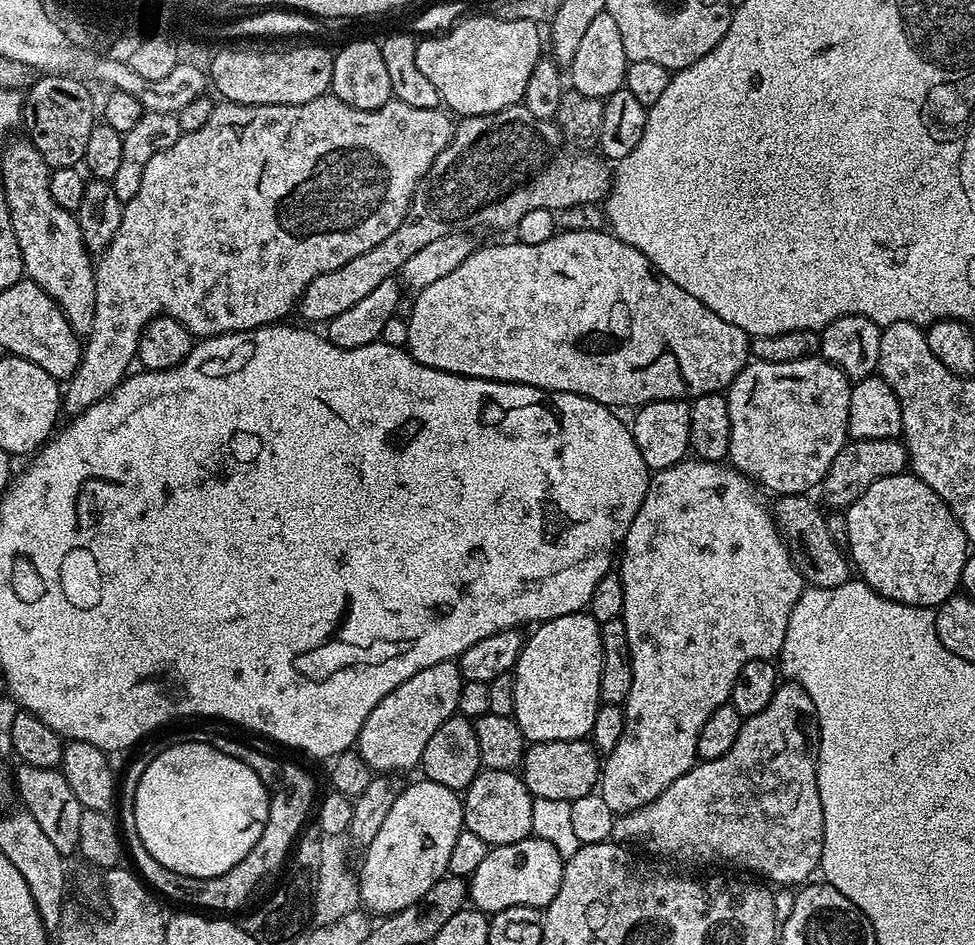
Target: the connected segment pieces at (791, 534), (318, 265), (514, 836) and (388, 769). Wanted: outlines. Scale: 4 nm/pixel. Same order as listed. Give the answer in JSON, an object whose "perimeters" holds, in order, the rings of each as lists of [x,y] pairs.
{"perimeters":[[[[804,494],[794,496],[781,495],[771,501],[770,511],[772,519],[776,521],[776,528],[784,537],[788,545],[788,552],[796,569],[802,574],[805,585],[813,588],[833,588],[842,586],[850,579],[850,560],[845,549],[834,538],[826,528],[825,513],[820,512],[821,505],[815,504]]],[[[331,94],[301,104],[217,103],[210,118],[206,118],[206,126],[183,133],[178,142],[174,142],[174,146],[154,154],[154,158],[146,162],[138,194],[134,194],[134,198],[130,198],[124,204],[122,222],[118,222],[118,234],[114,234],[114,242],[110,242],[110,246],[98,258],[94,268],[94,326],[86,337],[76,373],[63,389],[63,411],[72,418],[79,416],[90,406],[110,395],[126,379],[126,373],[129,371],[127,368],[136,360],[142,330],[155,316],[173,316],[196,338],[221,336],[224,332],[245,332],[283,321],[287,317],[284,315],[291,308],[293,311],[297,307],[306,286],[310,286],[310,282],[318,278],[318,274],[337,272],[339,268],[346,266],[346,262],[350,262],[350,258],[358,258],[358,254],[374,250],[374,246],[390,238],[390,234],[394,234],[394,230],[402,226],[420,179],[430,170],[434,158],[438,158],[438,154],[442,154],[442,150],[450,142],[453,127],[453,117],[447,111],[440,108],[418,110],[418,106],[406,106],[406,102],[395,98],[386,101],[381,108],[373,112],[358,110]]],[[[484,768],[463,793],[464,828],[472,831],[484,846],[513,844],[532,835],[534,797],[515,771]]],[[[447,660],[438,662],[438,666],[418,670],[418,674],[406,678],[398,690],[390,690],[390,694],[370,710],[358,737],[358,751],[371,771],[376,774],[403,774],[407,768],[415,769],[434,730],[457,715],[458,694],[463,685],[459,663]]]]}

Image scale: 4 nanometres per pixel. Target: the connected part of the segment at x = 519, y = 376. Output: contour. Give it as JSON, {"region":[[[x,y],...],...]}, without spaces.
{"region":[[[557,231],[541,245],[492,244],[489,248],[477,247],[460,266],[450,274],[415,293],[412,313],[408,316],[408,344],[406,350],[419,364],[437,368],[443,372],[456,372],[459,376],[473,376],[483,380],[501,380],[507,384],[529,384],[543,388],[545,392],[569,392],[606,404],[613,410],[635,410],[651,400],[688,400],[711,392],[723,393],[732,379],[744,369],[750,360],[750,337],[738,326],[730,326],[714,310],[702,306],[698,298],[686,294],[682,286],[674,286],[648,261],[646,254],[634,250],[626,242],[607,231],[564,232]]]}

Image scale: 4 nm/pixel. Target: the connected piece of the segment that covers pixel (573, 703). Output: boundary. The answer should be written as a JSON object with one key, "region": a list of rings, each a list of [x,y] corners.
{"region":[[[587,611],[571,612],[537,623],[531,632],[514,669],[512,716],[516,724],[528,742],[585,739],[602,703],[600,623]]]}

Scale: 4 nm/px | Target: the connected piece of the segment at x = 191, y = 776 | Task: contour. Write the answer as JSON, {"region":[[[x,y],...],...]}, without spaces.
{"region":[[[192,740],[189,744],[172,744],[169,748],[162,749],[152,761],[149,759],[145,763],[142,778],[138,782],[138,790],[134,794],[132,817],[134,822],[138,822],[138,834],[146,846],[146,850],[150,850],[150,854],[154,854],[154,858],[158,858],[158,862],[162,862],[162,866],[183,876],[210,878],[222,874],[233,868],[238,862],[242,862],[242,858],[246,858],[246,854],[250,854],[254,842],[258,842],[258,838],[262,838],[262,830],[268,821],[268,791],[264,789],[264,784],[254,769],[246,766],[246,762],[242,762],[238,758],[230,758],[230,754],[222,754],[222,750],[215,748],[211,742],[199,744],[198,741]]]}

